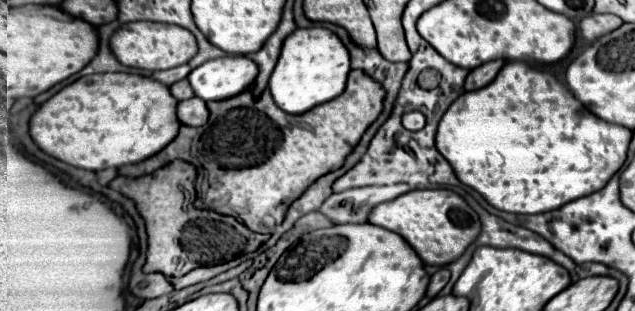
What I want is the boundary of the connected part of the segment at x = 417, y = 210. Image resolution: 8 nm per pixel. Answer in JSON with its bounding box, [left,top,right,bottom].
[370,190,480,266]

